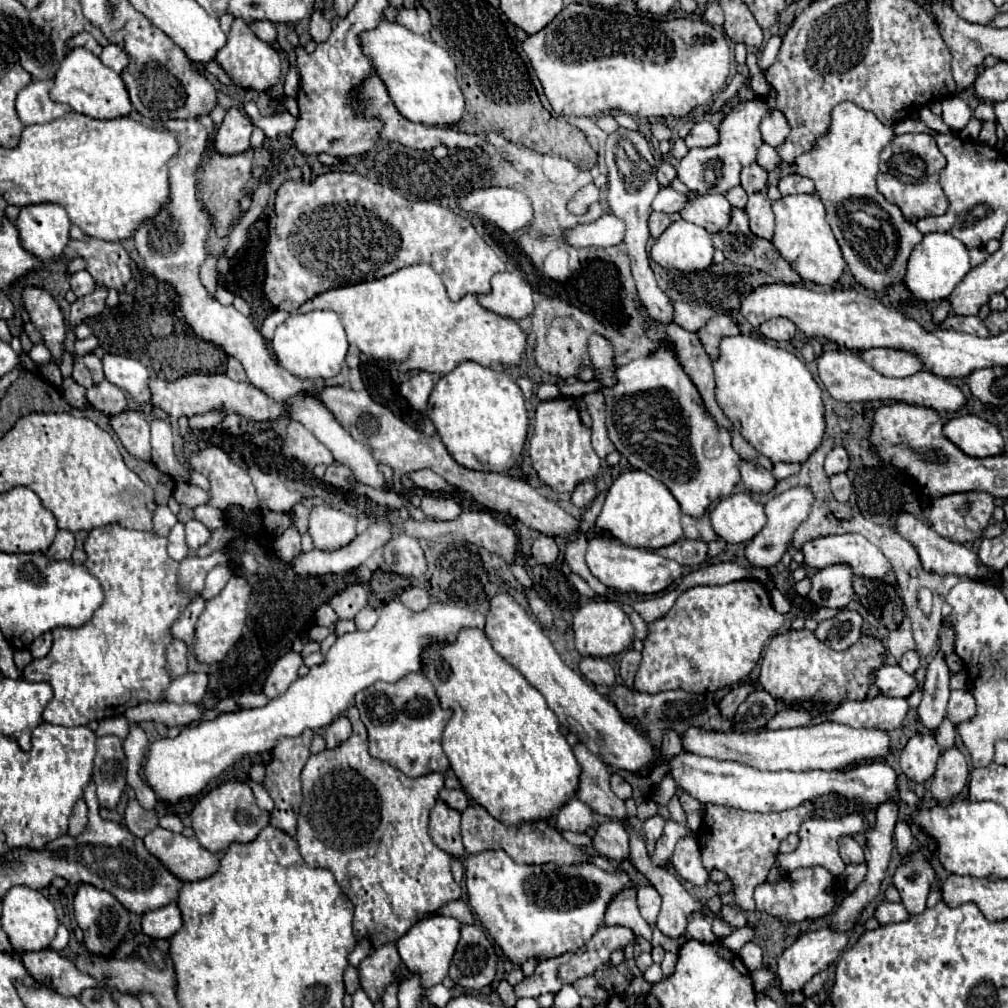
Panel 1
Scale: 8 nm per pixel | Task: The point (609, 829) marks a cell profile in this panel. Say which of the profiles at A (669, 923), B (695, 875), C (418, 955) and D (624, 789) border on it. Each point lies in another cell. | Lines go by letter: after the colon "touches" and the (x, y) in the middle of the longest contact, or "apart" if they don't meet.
A: touches (629, 839)
B: apart
C: apart
D: apart

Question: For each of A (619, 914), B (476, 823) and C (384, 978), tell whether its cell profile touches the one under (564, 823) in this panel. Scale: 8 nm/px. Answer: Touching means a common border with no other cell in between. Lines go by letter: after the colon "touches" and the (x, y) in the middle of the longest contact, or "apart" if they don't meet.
A: apart
B: touches (556, 827)
C: apart

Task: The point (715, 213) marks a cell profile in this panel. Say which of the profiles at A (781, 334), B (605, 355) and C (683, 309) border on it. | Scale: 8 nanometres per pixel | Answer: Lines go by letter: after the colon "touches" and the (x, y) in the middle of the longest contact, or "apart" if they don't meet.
A: apart
B: apart
C: apart

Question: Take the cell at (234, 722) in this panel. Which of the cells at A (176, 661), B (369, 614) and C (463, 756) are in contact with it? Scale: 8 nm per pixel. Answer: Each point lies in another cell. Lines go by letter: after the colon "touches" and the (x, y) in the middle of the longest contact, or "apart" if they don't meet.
A: apart
B: touches (374, 623)
C: touches (448, 643)

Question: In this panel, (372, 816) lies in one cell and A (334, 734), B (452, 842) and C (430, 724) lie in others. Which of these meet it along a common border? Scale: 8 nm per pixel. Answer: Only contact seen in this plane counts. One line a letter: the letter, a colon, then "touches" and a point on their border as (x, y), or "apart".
A: touches (348, 737)
B: touches (430, 835)
C: touches (386, 760)

